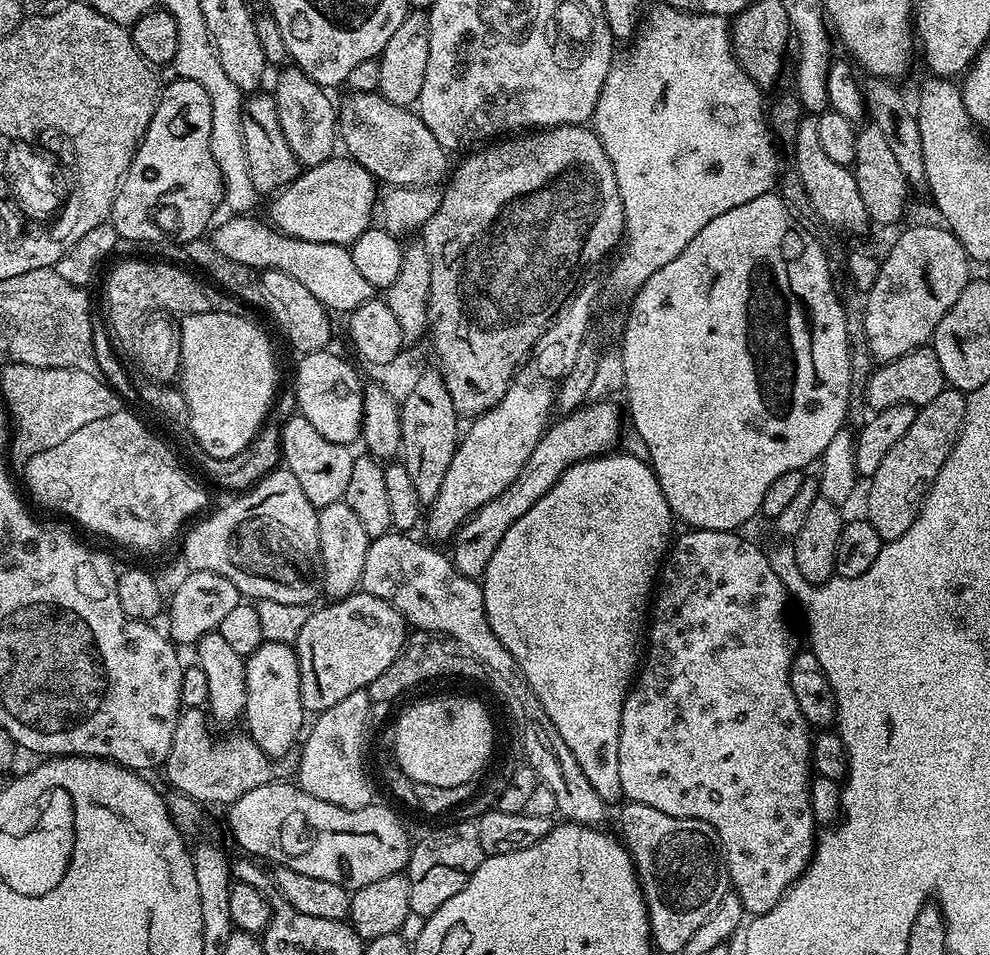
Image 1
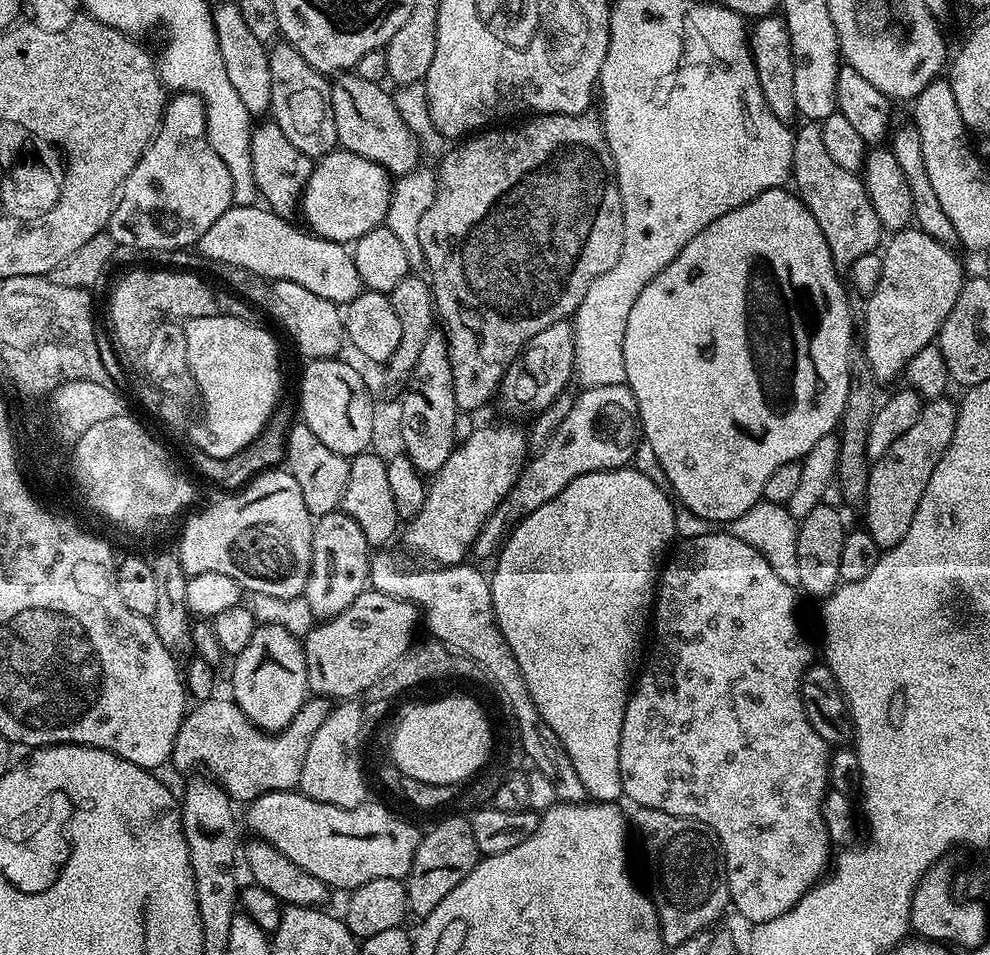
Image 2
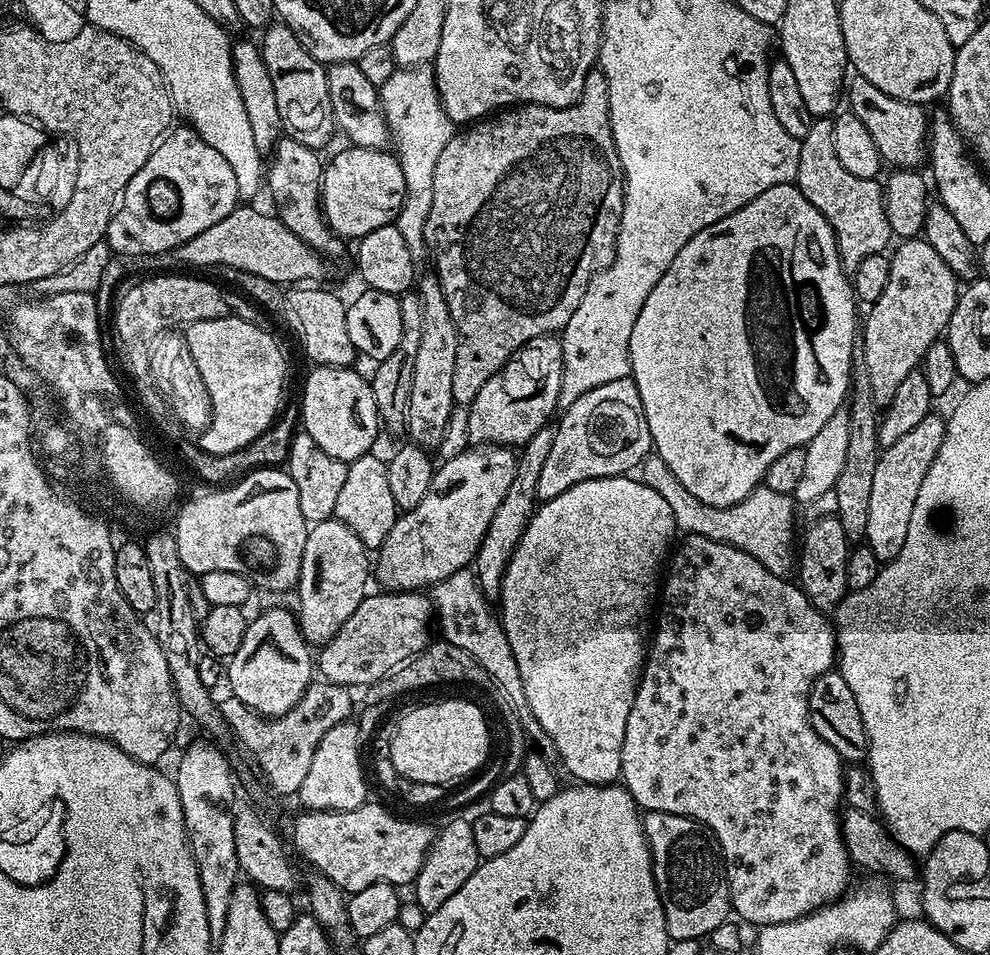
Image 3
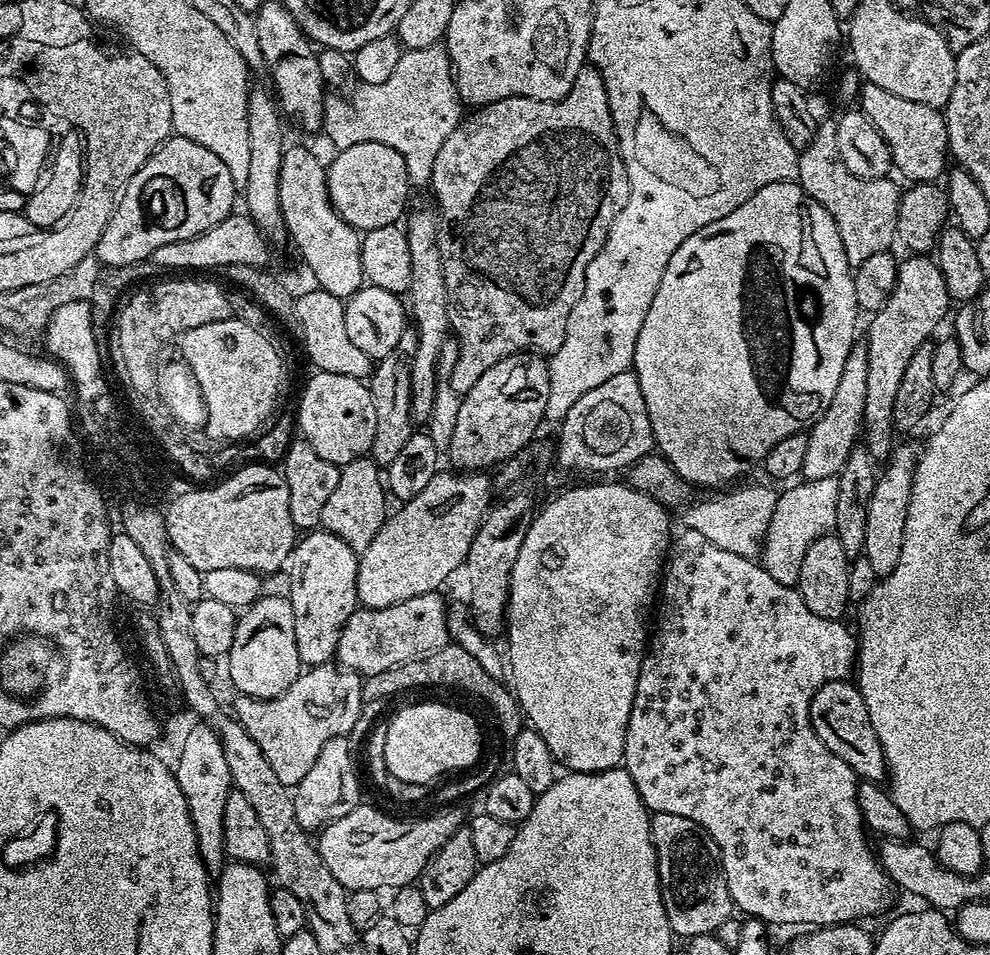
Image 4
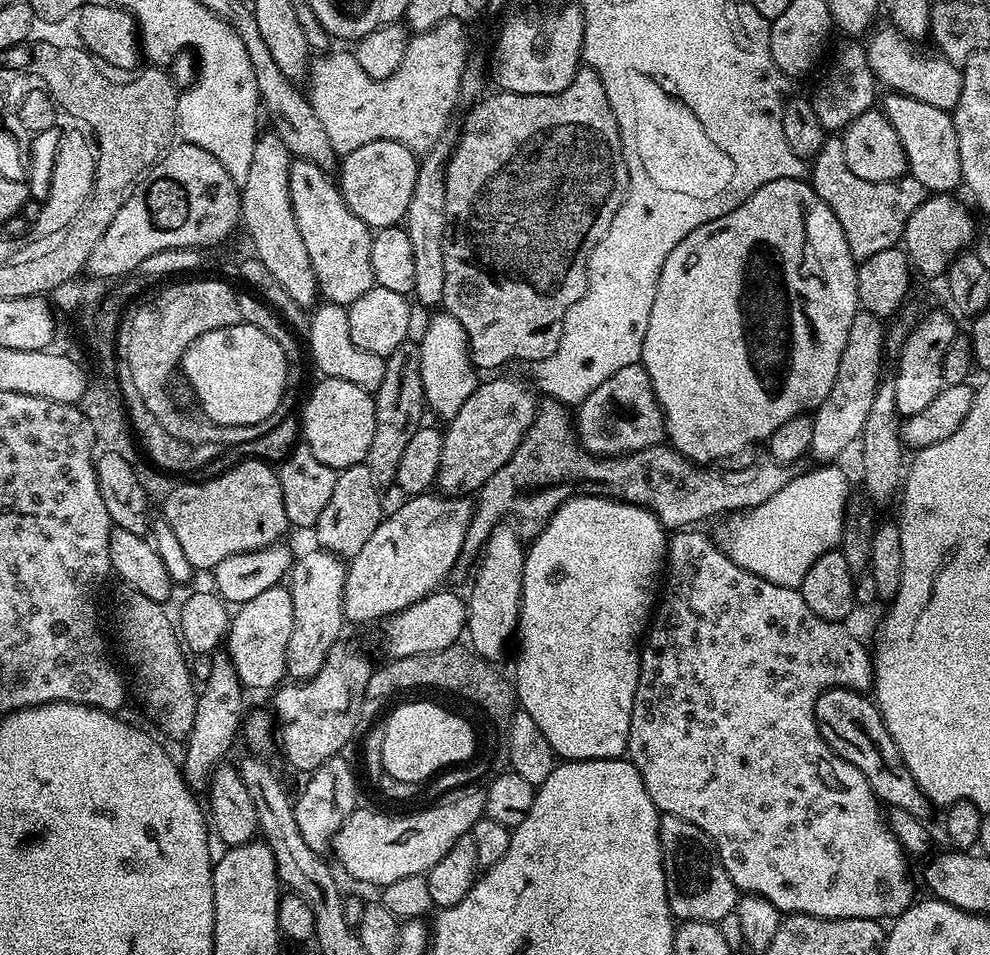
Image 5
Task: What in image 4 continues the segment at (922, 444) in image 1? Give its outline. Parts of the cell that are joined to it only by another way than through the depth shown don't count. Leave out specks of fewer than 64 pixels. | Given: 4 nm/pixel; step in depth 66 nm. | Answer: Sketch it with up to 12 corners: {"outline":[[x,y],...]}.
{"outline":[[897,445],[876,479],[863,555],[898,566],[919,451]]}

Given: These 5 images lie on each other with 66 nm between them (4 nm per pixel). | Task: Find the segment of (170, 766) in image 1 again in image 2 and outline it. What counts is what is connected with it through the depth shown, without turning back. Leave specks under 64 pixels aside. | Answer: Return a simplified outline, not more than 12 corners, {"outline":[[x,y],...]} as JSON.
{"outline":[[231,698],[201,700],[171,767],[205,768],[233,801],[300,783],[330,704],[264,732]]}

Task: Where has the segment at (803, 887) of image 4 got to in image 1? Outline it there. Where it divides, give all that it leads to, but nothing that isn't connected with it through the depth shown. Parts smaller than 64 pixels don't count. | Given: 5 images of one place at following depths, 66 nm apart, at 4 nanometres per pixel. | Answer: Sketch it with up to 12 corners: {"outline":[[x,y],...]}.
{"outline":[[675,537],[622,706],[625,801],[707,820],[759,918],[812,863],[790,595]]}

